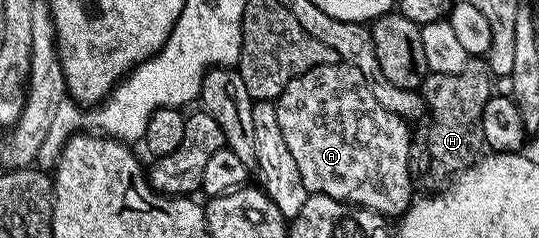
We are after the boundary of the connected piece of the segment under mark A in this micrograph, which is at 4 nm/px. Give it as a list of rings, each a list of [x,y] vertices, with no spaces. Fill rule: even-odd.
[[[319,65],[302,75],[298,75],[280,93],[274,102],[276,114],[278,115],[278,127],[282,127],[282,137],[286,139],[286,147],[290,147],[290,155],[294,155],[294,163],[298,163],[298,175],[302,183],[307,187],[309,193],[321,193],[330,195],[339,201],[345,201],[347,205],[361,205],[363,209],[369,209],[375,213],[384,214],[385,218],[399,218],[414,200],[412,194],[412,133],[408,130],[409,122],[405,118],[394,115],[374,99],[374,91],[366,83],[362,71],[353,65]]]

